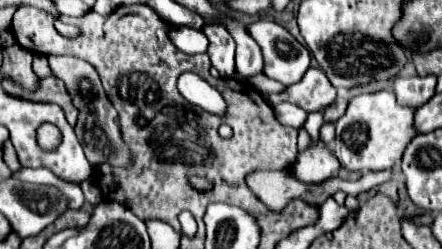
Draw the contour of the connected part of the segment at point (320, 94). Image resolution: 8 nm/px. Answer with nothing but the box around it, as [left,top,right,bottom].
[265,67,335,111]

